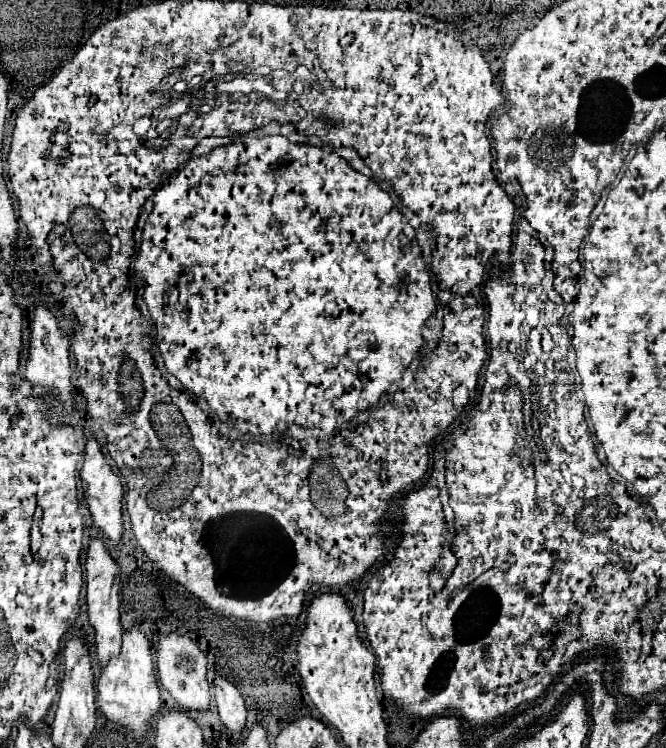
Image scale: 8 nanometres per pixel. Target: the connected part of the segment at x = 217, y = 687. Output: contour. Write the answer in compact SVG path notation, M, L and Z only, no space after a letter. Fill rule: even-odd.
M216 676L214 680L214 698L220 712L222 724L228 728L228 732L246 732L246 706L240 692L222 676Z

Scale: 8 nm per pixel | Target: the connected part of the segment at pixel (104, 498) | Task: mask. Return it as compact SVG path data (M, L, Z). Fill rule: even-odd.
M88 438L88 442L86 442L86 458L84 458L84 466L80 470L80 478L86 484L84 486L84 496L86 496L86 502L88 502L88 510L94 518L94 524L100 528L100 532L104 532L106 540L112 546L120 546L122 544L122 528L124 528L124 520L122 520L124 490L122 490L120 478L108 466L108 462L102 456L100 446L96 444L94 438Z

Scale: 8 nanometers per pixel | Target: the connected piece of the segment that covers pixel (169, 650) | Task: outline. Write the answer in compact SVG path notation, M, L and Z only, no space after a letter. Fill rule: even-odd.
M168 634L158 644L158 678L164 690L170 694L174 704L190 712L206 712L210 708L210 684L206 676L206 656L200 648L182 634Z

